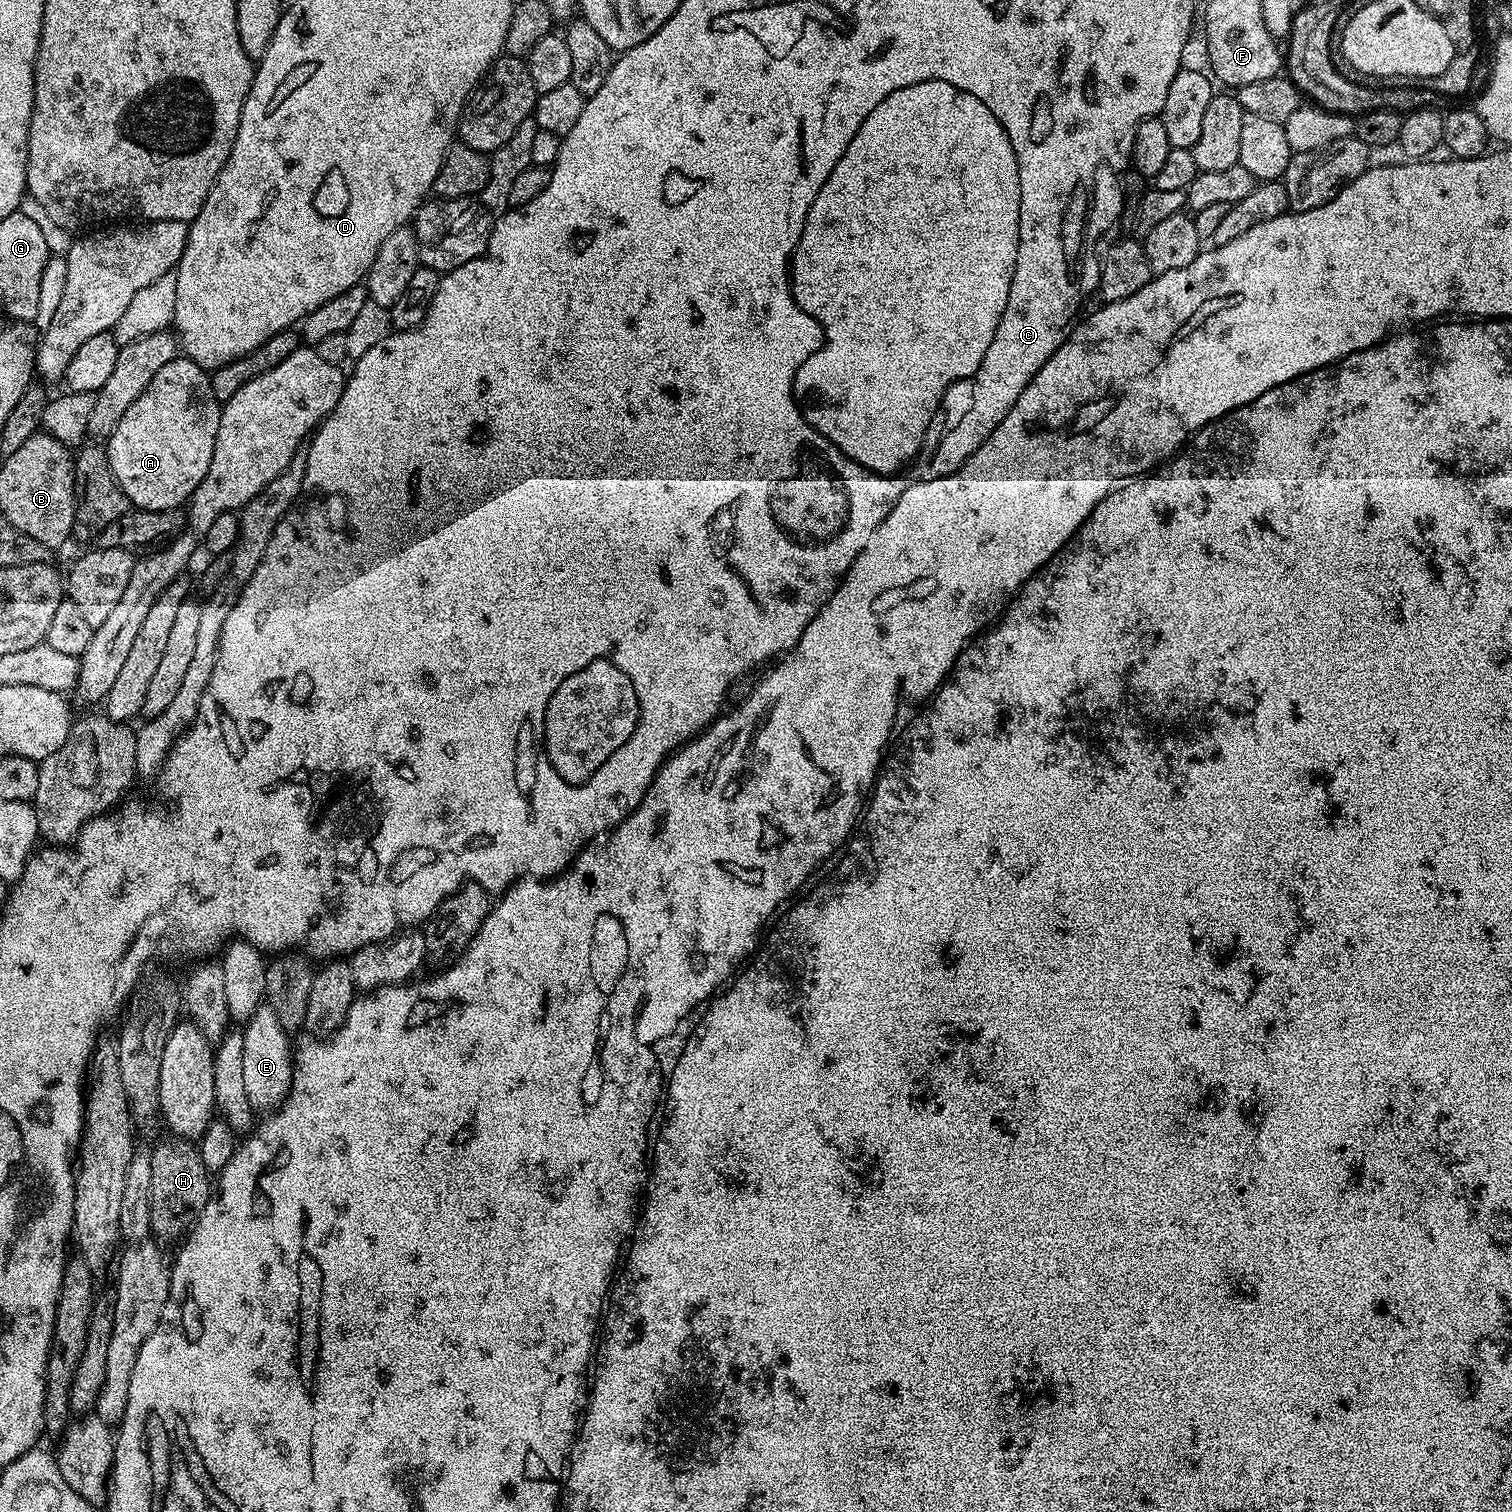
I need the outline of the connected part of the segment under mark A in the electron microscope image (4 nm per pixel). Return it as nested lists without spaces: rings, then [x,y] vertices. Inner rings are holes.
[[[183,354],[150,378],[150,386],[134,398],[106,441],[110,470],[133,509],[171,512],[191,497],[210,470],[221,407],[214,398],[211,375]]]

